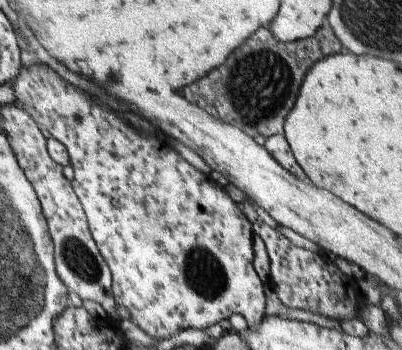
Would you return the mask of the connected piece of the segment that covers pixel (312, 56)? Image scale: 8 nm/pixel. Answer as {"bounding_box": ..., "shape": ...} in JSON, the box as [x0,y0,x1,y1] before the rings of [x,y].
{"bounding_box":[184,24,342,138],"shape":[[[328,24],[320,25],[314,36],[285,43],[278,40],[270,28],[259,28],[226,60],[226,64],[210,72],[206,78],[186,86],[184,96],[212,116],[241,128],[252,138],[258,133],[265,137],[284,135],[286,115],[294,106],[300,82],[308,68],[328,54],[342,52],[341,40],[332,30]]]}

